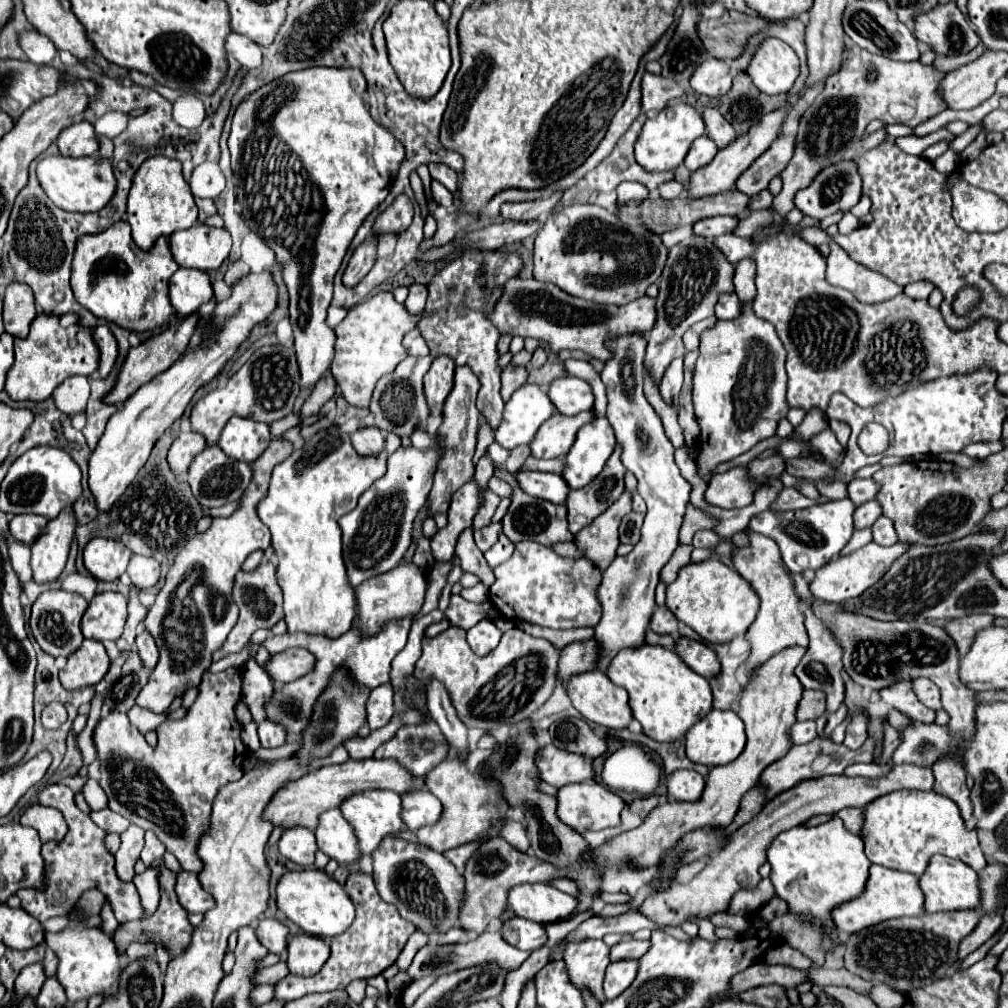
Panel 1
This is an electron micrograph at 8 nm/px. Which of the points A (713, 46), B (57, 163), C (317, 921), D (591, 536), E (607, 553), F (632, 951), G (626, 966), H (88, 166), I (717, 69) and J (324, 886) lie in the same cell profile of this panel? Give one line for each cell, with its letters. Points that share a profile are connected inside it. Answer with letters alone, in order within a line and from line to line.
A
B H
C J
D E
F
G
I

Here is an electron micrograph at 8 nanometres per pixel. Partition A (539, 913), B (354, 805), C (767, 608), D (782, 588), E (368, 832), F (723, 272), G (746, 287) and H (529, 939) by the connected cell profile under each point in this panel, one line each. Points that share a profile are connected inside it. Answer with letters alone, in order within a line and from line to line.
A
B E
C D
F
G
H

